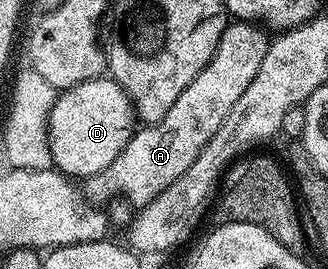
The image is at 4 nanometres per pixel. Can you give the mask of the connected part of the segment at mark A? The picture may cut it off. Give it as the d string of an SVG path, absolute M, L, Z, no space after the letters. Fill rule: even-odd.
M255 22L228 23L221 34L221 42L217 42L213 58L209 58L205 70L201 70L201 74L197 74L185 90L181 90L181 98L173 102L169 114L165 114L159 124L140 127L131 137L119 155L117 168L123 171L123 188L127 191L124 193L132 205L148 204L154 196L161 194L161 190L173 186L173 182L177 182L177 178L193 166L201 150L205 150L209 138L217 134L221 122L225 122L237 98L245 94L245 89L249 82L253 82L261 61L265 59L269 36L258 26Z

